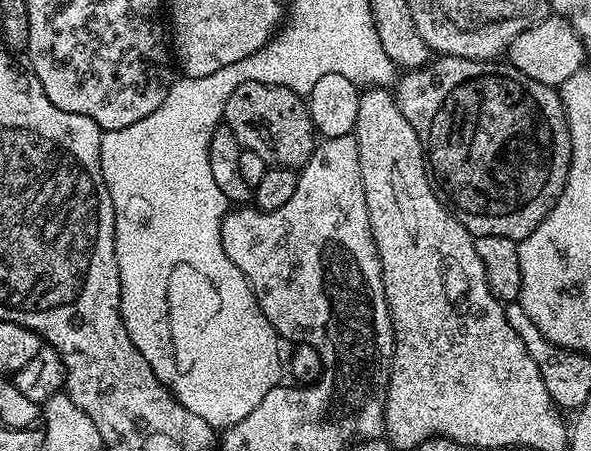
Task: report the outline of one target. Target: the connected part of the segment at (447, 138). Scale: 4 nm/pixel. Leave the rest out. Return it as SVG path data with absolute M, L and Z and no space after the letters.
M440 55L421 68L404 71L394 85L393 95L395 101L399 103L401 114L405 114L409 126L413 126L417 130L419 139L423 142L429 175L433 181L435 193L439 196L439 201L450 212L455 213L457 222L461 222L461 226L468 228L472 236L504 236L518 242L524 240L529 234L533 234L533 230L537 230L537 226L541 226L541 222L551 213L551 208L557 203L563 192L571 165L571 131L567 125L567 115L559 93L552 85L537 82L533 78L529 78L529 74L521 74L510 62L500 62L498 59L474 60L473 58Z

